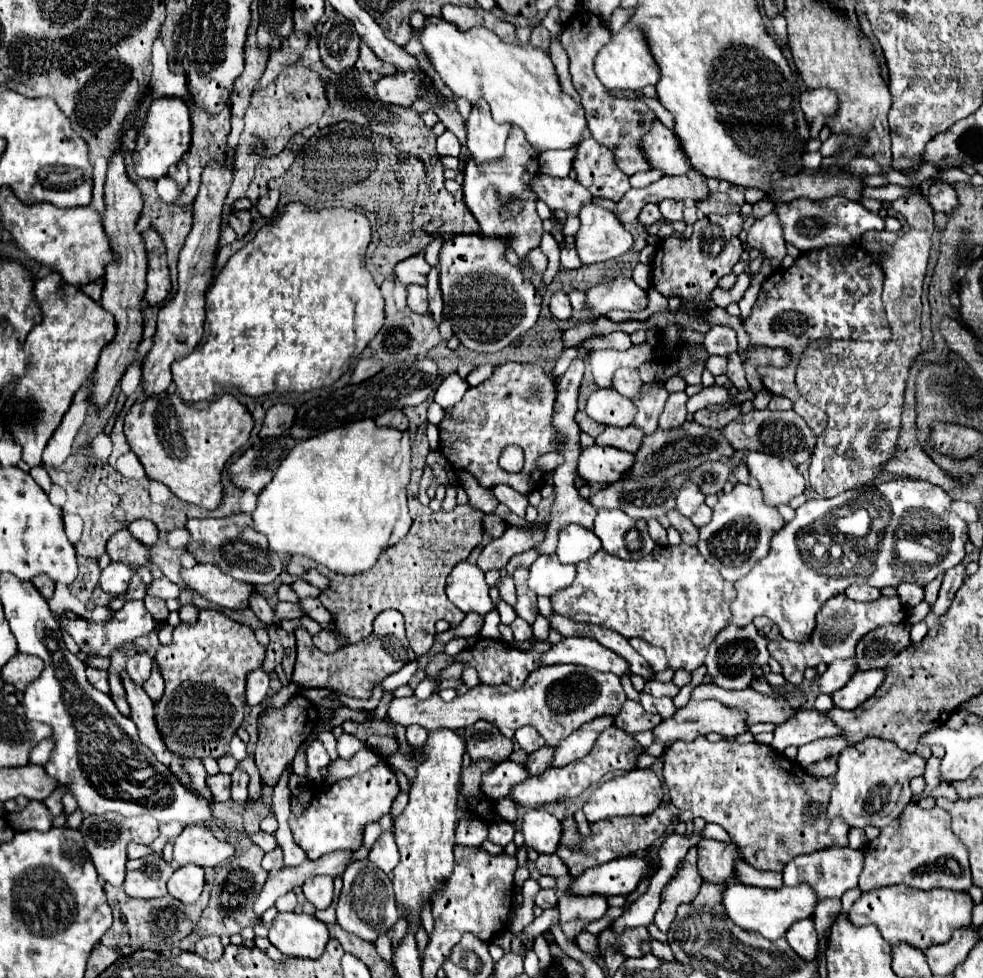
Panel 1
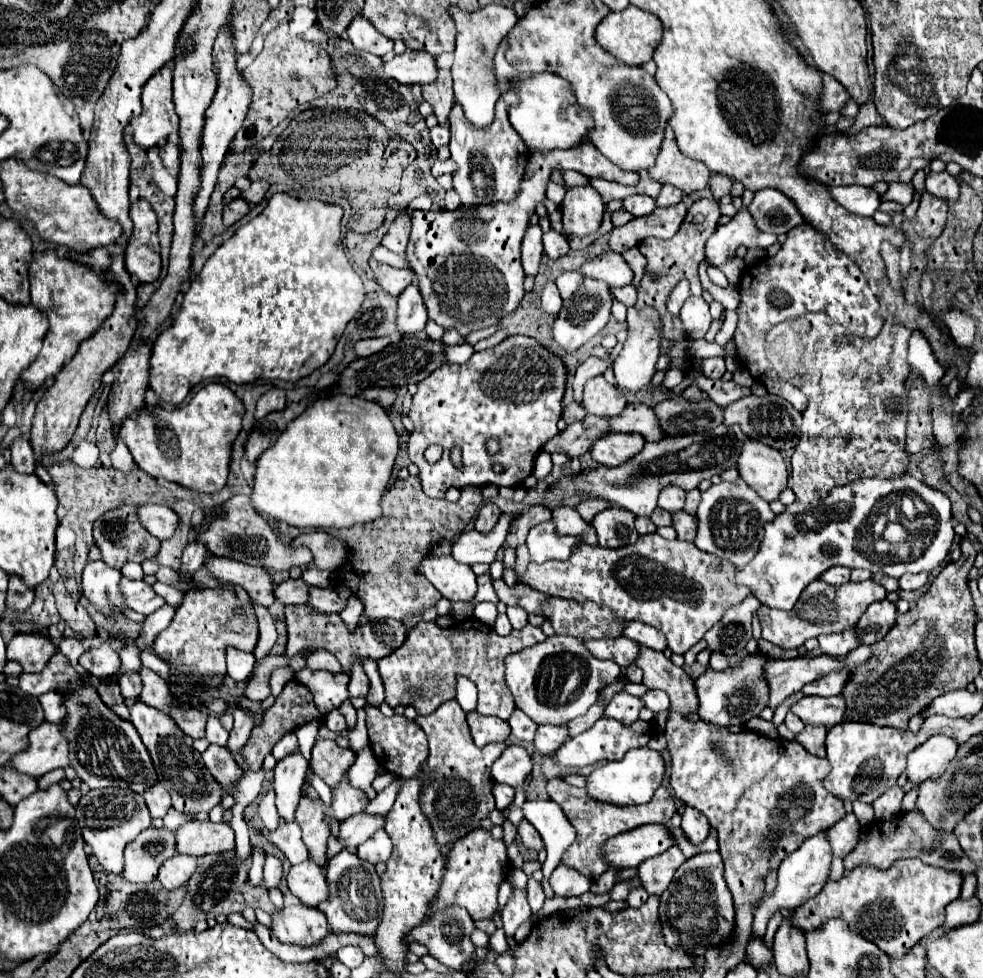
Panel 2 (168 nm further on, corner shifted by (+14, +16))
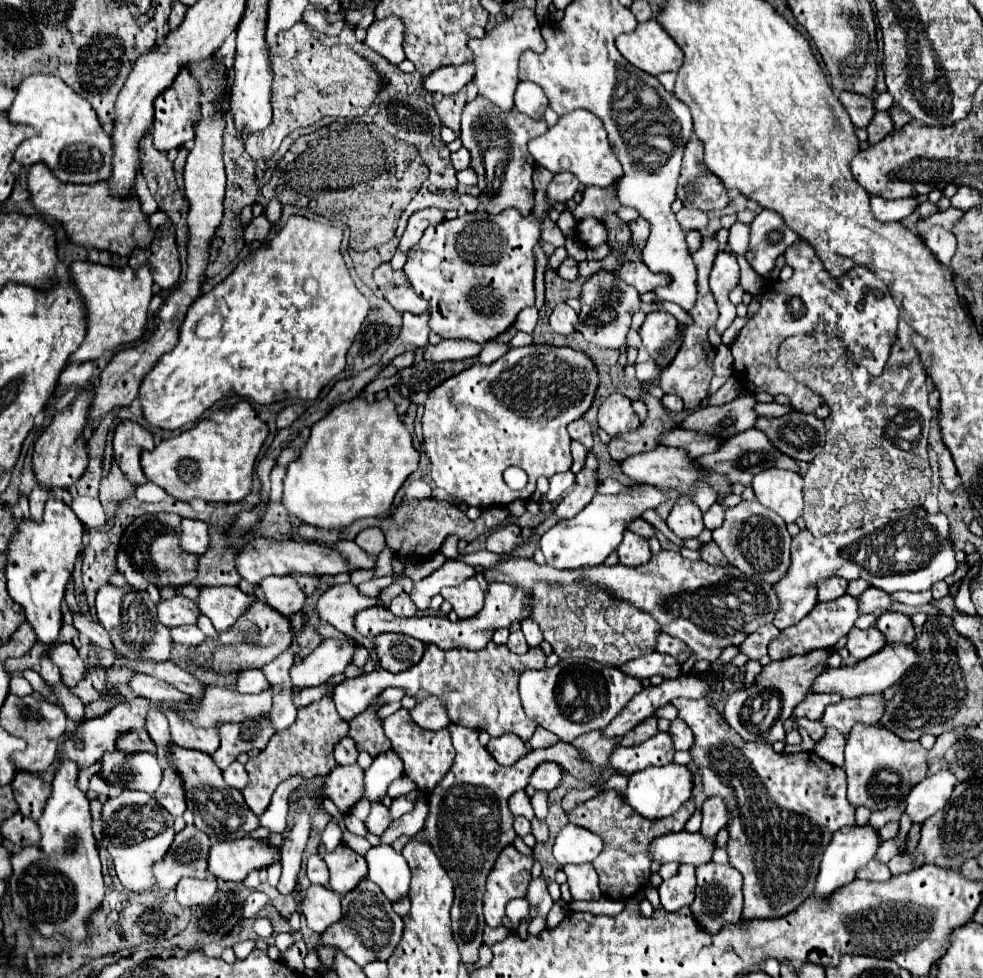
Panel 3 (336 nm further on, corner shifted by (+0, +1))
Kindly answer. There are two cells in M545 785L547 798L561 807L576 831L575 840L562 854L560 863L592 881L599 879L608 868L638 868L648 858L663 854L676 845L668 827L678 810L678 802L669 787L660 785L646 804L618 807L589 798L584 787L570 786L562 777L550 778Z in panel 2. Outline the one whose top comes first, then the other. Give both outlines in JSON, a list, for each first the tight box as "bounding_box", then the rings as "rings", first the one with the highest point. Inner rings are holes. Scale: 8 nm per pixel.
[{"bounding_box":[545,777,678,881],"rings":[[[562,777],[550,778],[545,785],[547,798],[561,807],[565,817],[569,823],[572,823],[576,831],[575,840],[562,854],[560,863],[574,868],[592,881],[599,879],[601,874],[608,870],[601,848],[608,843],[609,839],[613,839],[617,834],[648,824],[662,824],[662,826],[670,827],[671,817],[678,810],[678,802],[672,795],[671,789],[663,785],[657,788],[651,800],[646,804],[630,805],[629,807],[597,802],[597,800],[589,798],[584,787],[570,786]]]},{"bounding_box":[601,824,676,868],"rings":[[[662,824],[643,825],[617,834],[601,848],[608,868],[638,868],[648,858],[663,854],[676,845],[670,830]]]}]

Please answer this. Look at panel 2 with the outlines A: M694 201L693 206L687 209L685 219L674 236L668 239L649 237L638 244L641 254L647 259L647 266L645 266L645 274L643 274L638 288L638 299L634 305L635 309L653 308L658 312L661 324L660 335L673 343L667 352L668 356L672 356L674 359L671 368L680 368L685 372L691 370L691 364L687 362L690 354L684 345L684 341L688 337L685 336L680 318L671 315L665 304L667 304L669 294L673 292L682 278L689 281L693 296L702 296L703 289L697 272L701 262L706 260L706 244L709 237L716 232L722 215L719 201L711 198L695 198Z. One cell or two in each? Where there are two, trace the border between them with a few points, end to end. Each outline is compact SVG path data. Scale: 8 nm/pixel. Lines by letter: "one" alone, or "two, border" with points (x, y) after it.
A: one

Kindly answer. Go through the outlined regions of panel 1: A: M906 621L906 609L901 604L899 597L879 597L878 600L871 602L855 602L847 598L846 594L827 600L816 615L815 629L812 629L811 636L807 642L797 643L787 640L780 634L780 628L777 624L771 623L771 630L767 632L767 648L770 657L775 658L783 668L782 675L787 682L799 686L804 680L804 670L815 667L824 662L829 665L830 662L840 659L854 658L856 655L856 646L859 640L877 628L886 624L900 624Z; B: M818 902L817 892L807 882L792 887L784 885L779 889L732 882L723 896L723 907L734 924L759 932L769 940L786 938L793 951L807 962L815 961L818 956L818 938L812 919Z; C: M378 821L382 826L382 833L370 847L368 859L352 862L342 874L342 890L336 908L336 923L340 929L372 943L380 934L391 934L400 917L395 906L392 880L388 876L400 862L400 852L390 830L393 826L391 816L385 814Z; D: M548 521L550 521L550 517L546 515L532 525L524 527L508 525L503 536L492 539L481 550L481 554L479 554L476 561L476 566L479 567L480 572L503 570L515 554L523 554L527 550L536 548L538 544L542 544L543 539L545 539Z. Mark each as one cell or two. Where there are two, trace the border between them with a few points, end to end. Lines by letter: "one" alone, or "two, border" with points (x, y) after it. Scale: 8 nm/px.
A: one
B: two, border (811, 919), (799, 919), (784, 936)
C: two, border (368, 858), (377, 867), (387, 874)
D: one

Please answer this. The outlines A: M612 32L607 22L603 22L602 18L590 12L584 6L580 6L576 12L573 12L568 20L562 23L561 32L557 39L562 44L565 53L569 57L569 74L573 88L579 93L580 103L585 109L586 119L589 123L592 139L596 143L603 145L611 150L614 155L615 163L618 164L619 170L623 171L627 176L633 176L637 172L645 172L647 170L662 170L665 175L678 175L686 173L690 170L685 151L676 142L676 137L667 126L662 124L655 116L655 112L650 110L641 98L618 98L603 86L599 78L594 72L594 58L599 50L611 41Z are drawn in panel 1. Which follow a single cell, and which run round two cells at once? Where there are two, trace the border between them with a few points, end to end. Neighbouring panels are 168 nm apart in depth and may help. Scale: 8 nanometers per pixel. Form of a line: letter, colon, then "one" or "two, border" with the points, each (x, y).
A: two, border (656, 119), (650, 124), (649, 130), (641, 141), (642, 150), (652, 168)

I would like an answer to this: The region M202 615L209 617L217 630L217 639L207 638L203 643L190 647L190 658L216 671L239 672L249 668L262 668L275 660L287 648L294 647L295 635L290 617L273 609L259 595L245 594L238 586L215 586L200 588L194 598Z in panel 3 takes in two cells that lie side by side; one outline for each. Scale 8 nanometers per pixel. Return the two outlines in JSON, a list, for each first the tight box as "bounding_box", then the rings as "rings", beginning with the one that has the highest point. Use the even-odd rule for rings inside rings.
[{"bounding_box":[194,585,260,634],"rings":[[[229,585],[200,588],[199,596],[194,598],[201,614],[209,617],[218,634],[228,631],[260,599],[257,593],[245,594],[238,586]]]},{"bounding_box":[190,599,294,672],"rings":[[[260,599],[252,604],[252,607],[228,628],[228,631],[218,634],[217,639],[207,638],[200,645],[191,646],[190,658],[197,659],[216,671],[239,672],[249,668],[262,668],[287,651],[287,648],[294,647],[294,640],[290,617],[282,615]]]}]

